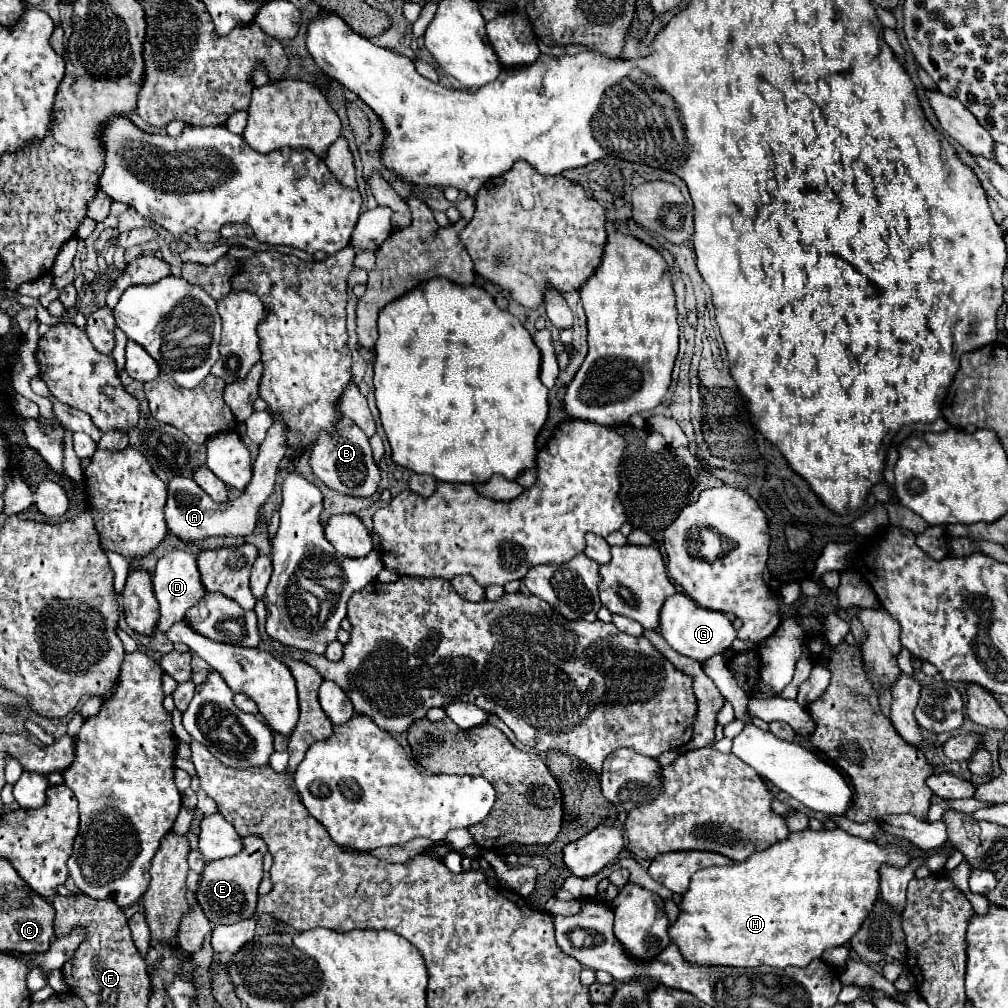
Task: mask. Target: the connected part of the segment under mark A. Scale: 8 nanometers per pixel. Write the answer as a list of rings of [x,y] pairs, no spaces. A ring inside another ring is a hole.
[[[273,420],[273,426],[267,432],[267,438],[259,446],[259,456],[253,464],[253,478],[249,486],[245,488],[243,496],[237,500],[229,500],[223,504],[217,504],[205,494],[193,478],[177,476],[169,480],[169,500],[165,504],[165,520],[167,526],[173,534],[177,534],[181,540],[199,540],[207,538],[213,534],[223,534],[223,536],[247,536],[255,530],[257,522],[257,512],[263,506],[263,502],[271,496],[273,486],[275,486],[275,474],[279,470],[279,462],[287,456],[285,448],[285,424],[281,420]]]

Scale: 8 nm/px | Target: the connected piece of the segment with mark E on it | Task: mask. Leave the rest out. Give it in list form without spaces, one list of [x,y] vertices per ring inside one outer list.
[[[243,838],[243,848],[237,856],[209,862],[201,874],[197,900],[211,924],[235,924],[243,918],[251,918],[257,904],[257,888],[263,880],[263,854],[265,844],[255,838]]]

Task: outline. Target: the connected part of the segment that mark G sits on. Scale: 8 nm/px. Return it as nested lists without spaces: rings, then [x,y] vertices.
[[[677,592],[665,600],[661,608],[659,632],[675,652],[679,652],[681,656],[689,656],[697,662],[705,662],[707,658],[725,652],[735,640],[735,628],[723,612],[701,608],[683,592]]]

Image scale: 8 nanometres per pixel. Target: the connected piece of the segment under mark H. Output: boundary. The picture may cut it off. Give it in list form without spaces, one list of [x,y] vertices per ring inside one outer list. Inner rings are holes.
[[[839,828],[791,832],[785,840],[773,844],[773,848],[753,854],[745,862],[695,872],[689,892],[679,906],[681,914],[669,928],[669,936],[689,962],[737,968],[759,964],[773,968],[807,966],[811,960],[821,958],[825,950],[849,944],[861,930],[865,916],[869,916],[881,894],[881,866],[907,868],[911,860],[913,856],[905,844],[879,844],[877,838],[859,838]]]

